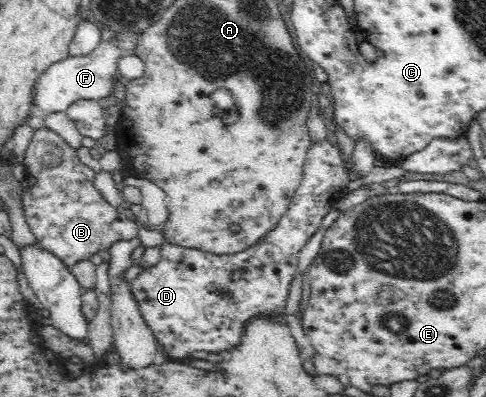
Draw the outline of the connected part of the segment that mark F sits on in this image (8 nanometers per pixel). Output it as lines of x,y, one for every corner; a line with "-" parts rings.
131,31
121,37
105,39
86,56
67,57
59,59
59,62
51,63
39,76
34,85
34,104
40,107
45,115
63,113
79,100
101,100
109,97
115,87
115,79
119,79
117,73
117,61
122,57
123,51
132,51
136,45
137,36

